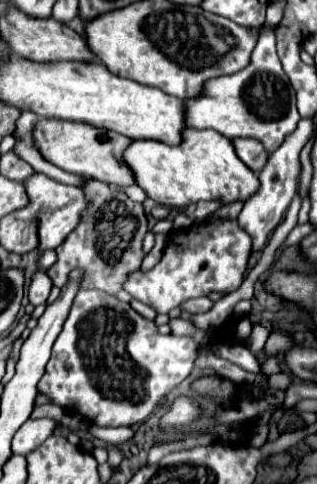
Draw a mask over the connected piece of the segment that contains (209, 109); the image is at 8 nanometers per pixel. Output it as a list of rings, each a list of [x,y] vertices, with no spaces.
[[[272,27],[260,29],[260,39],[258,39],[258,45],[254,47],[252,63],[244,71],[238,71],[236,75],[224,75],[220,79],[210,79],[204,87],[204,97],[198,97],[196,101],[186,99],[186,111],[188,111],[188,125],[194,129],[214,129],[228,139],[252,137],[252,139],[258,139],[260,143],[264,143],[268,153],[272,153],[276,147],[280,147],[280,143],[284,141],[284,135],[290,135],[292,129],[296,129],[300,115],[296,109],[296,95],[292,91],[290,79],[284,75],[282,63],[276,55],[274,29]]]

